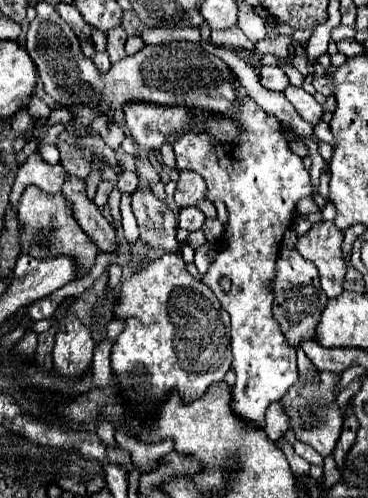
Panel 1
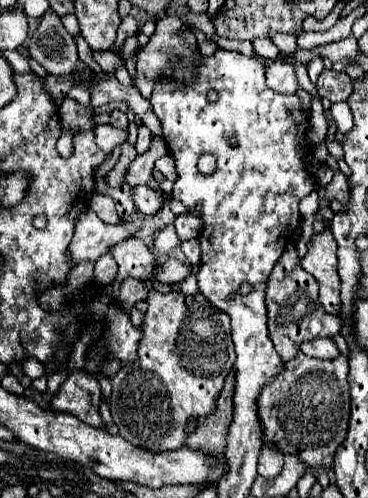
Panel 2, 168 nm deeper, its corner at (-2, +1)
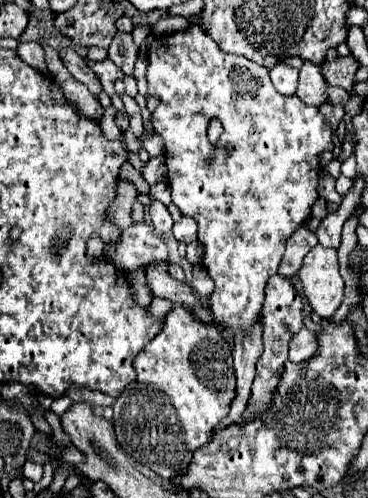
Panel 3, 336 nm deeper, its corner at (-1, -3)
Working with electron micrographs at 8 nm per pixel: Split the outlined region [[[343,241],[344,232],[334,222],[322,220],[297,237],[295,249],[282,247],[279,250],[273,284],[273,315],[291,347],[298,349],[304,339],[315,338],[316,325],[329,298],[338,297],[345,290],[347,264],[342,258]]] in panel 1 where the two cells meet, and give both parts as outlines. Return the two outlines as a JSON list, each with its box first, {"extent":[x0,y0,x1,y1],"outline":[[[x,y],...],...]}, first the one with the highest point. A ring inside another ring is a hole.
[{"extent":[295,220,347,298],"outline":[[[322,220],[297,237],[295,249],[317,267],[320,286],[329,298],[338,297],[343,289],[347,264],[342,258],[344,232],[334,222]]]},{"extent":[273,247,329,348],"outline":[[[282,247],[276,261],[276,278],[273,293],[275,294],[273,315],[280,324],[286,340],[291,347],[299,348],[299,343],[308,337],[315,338],[315,328],[322,311],[326,308],[329,297],[320,286],[317,267],[304,259],[297,249]]]}]

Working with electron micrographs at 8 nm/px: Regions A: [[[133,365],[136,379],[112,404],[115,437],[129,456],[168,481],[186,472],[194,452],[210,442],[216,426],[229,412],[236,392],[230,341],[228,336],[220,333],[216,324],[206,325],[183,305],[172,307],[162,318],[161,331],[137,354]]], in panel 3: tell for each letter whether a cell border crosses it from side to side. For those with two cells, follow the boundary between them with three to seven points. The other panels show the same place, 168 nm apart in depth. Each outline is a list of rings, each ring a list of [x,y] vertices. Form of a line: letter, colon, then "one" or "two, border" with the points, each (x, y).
A: one

